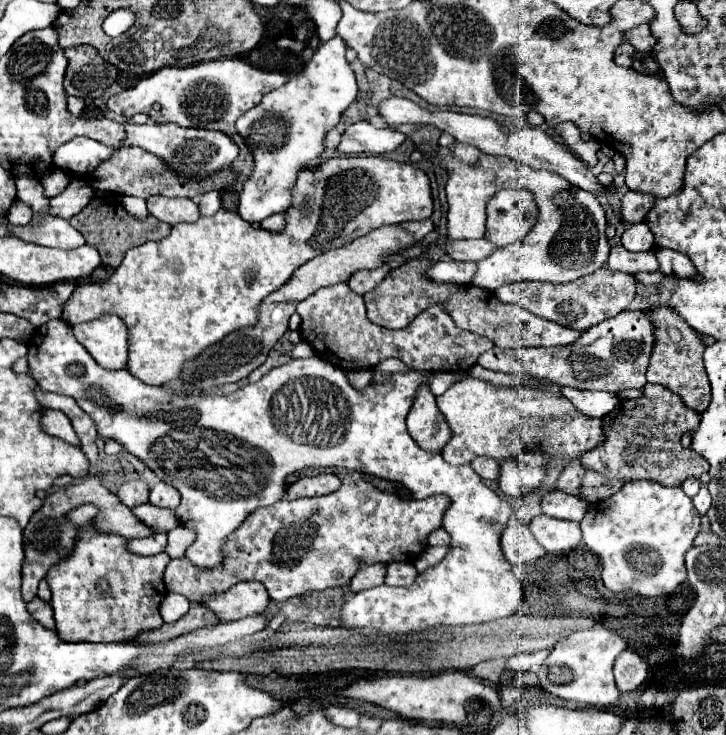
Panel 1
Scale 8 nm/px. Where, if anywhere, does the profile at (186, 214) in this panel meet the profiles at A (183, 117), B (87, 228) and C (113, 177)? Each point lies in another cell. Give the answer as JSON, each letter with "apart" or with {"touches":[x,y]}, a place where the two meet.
{"A":"apart","B":{"touches":[160,219]},"C":{"touches":[170,197]}}

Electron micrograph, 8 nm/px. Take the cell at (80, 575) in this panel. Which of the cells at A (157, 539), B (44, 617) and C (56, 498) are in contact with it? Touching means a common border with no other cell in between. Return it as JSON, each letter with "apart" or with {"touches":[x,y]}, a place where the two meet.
{"A":{"touches":[139,554]},"B":{"touches":[52,614]},"C":{"touches":[80,531]}}

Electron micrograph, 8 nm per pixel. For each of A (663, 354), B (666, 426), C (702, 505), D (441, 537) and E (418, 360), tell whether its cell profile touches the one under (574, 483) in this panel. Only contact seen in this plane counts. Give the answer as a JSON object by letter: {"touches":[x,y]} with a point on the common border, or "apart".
{"A":"apart","B":{"touches":[582,463]},"C":"apart","D":"apart","E":"apart"}

